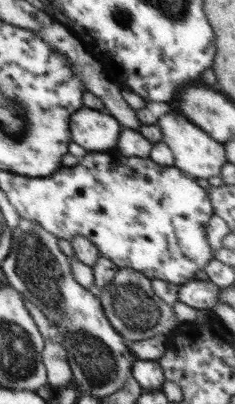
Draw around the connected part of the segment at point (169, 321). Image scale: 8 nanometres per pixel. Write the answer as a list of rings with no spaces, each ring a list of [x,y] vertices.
[[[129,268],[116,271],[115,277],[101,290],[99,301],[112,328],[132,342],[152,338],[158,333],[168,336],[179,324],[173,316],[173,308],[154,293],[150,279]]]

